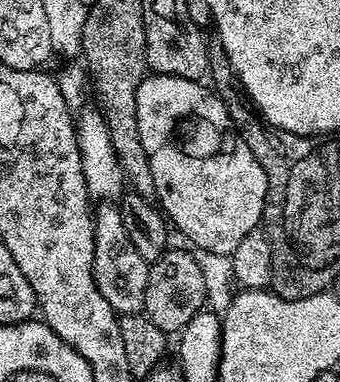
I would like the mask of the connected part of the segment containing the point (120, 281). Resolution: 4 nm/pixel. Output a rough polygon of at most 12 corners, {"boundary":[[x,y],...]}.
{"boundary":[[119,205],[94,210],[92,274],[121,314],[144,309],[150,263],[122,228]]}

